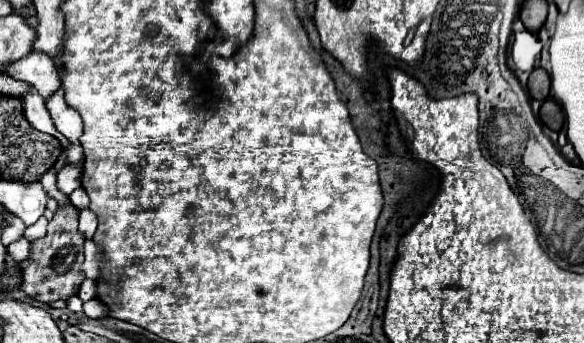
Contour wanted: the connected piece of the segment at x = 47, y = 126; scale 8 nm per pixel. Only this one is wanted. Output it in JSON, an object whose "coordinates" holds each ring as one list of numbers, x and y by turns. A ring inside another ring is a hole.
{"coordinates":[[30,89,30,93,22,99,22,105,24,105,26,119,30,121,30,125,32,125,34,129,44,131,44,133,50,135,50,137,62,137,62,135,56,131,50,115,48,115,48,111,46,111,44,97,40,97,36,89]]}

